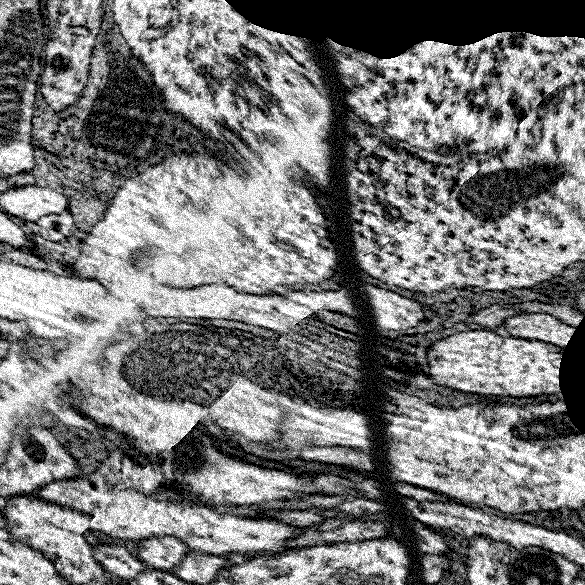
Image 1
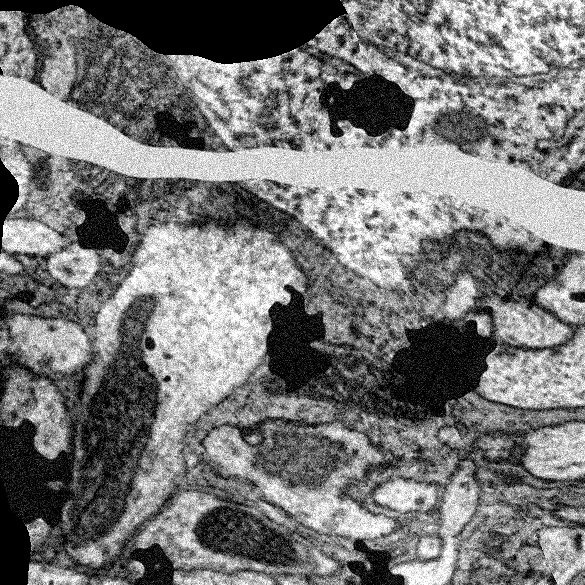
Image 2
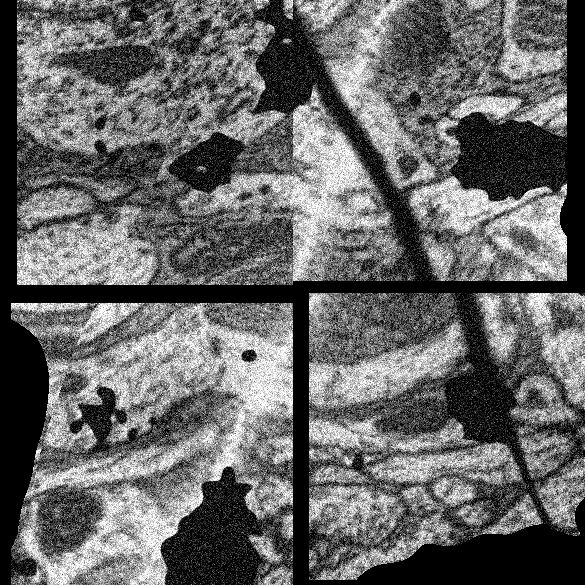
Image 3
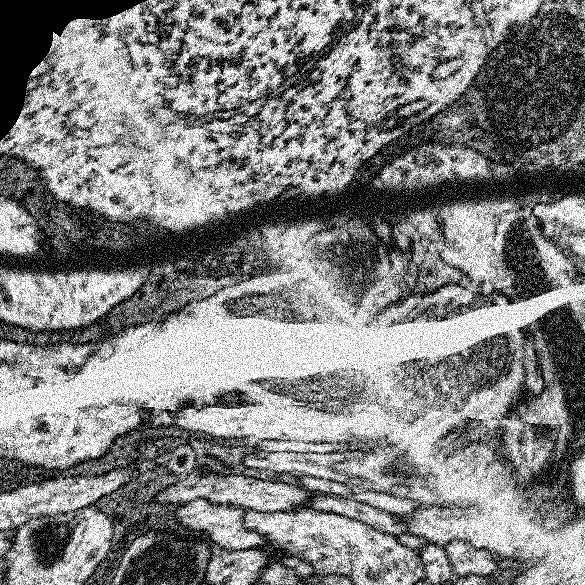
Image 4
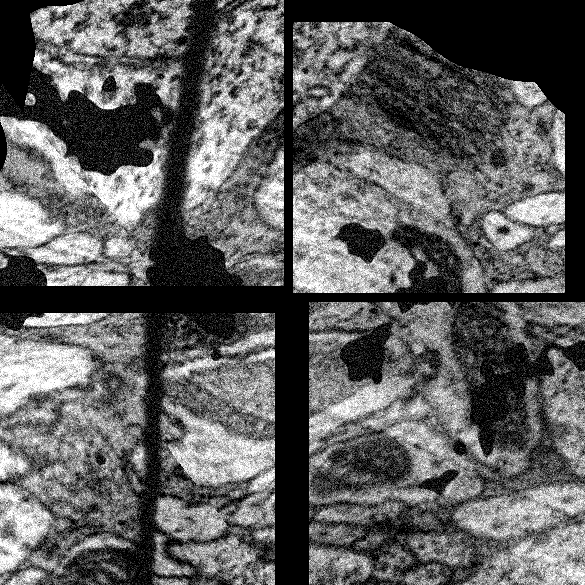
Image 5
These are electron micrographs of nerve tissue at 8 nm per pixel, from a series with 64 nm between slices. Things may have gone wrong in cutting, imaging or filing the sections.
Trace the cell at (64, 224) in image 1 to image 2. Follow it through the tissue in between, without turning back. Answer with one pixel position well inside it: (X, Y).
(76, 266)

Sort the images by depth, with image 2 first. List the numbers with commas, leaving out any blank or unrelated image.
2, 5, 4, 3, 1

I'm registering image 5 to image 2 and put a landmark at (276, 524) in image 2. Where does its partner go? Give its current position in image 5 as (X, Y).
(317, 454)

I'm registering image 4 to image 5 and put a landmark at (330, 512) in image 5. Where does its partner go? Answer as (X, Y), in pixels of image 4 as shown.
(382, 497)

